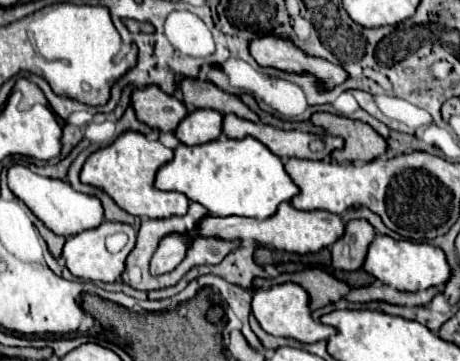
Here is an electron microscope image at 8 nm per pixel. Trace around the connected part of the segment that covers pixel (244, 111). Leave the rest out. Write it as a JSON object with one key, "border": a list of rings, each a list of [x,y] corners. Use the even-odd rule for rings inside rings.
{"border":[[[183,77],[177,85],[179,85],[181,93],[183,93],[183,101],[185,101],[187,107],[193,105],[193,109],[215,109],[221,115],[235,113],[237,117],[259,123],[259,117],[249,107],[245,107],[239,97],[221,91],[213,83]]]}

